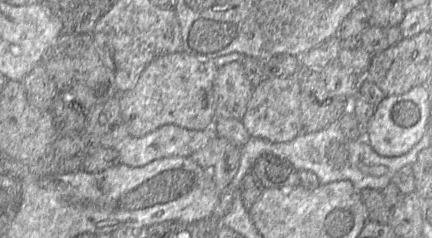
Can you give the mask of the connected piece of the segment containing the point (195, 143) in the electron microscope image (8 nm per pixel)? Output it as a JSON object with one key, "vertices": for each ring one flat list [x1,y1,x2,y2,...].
{"vertices":[[163,125,143,137,128,137,116,150,119,163,142,167,165,157,190,157,215,136,213,128,196,131]]}

